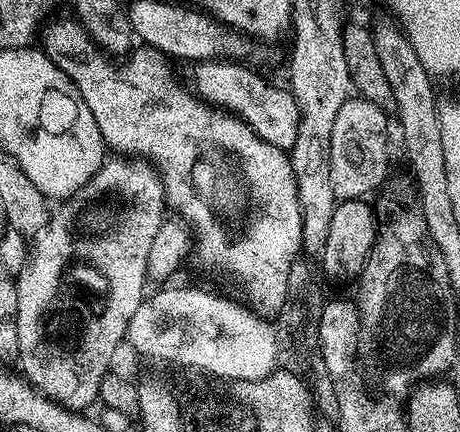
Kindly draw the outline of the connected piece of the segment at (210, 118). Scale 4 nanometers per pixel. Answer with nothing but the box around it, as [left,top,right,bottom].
[40,16,302,320]

